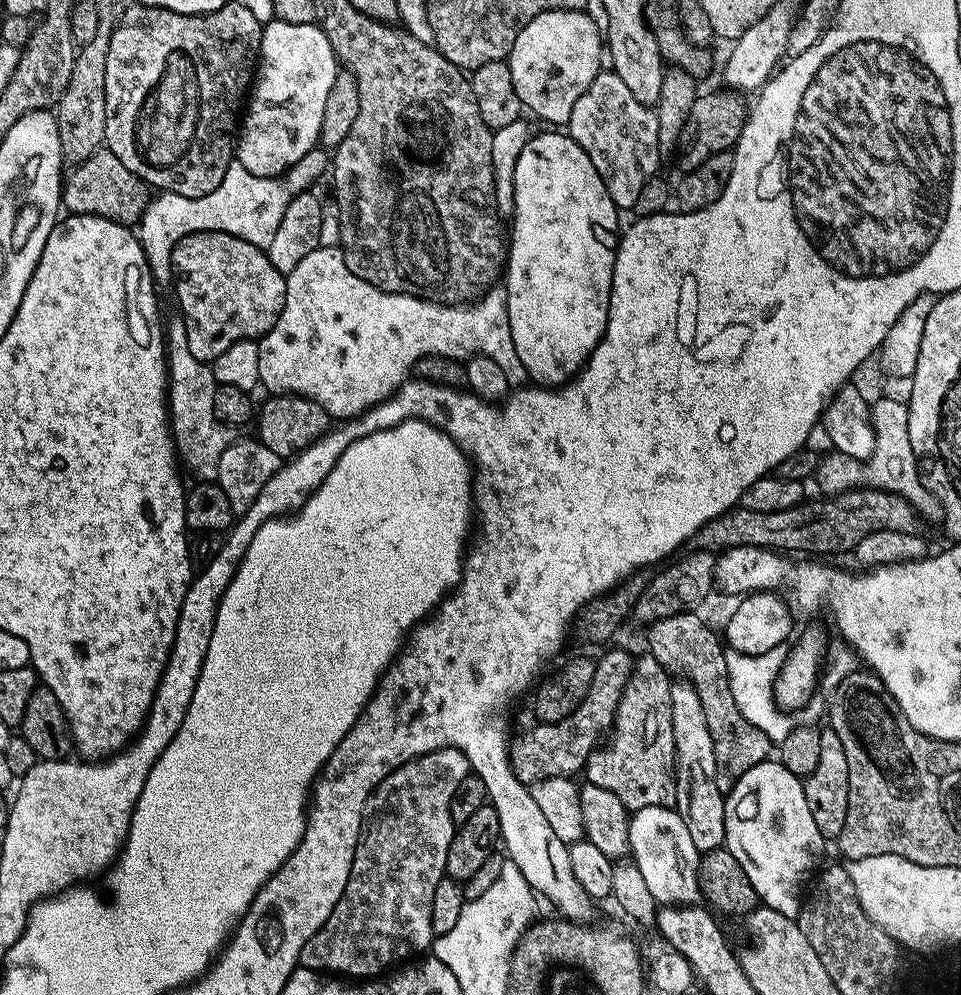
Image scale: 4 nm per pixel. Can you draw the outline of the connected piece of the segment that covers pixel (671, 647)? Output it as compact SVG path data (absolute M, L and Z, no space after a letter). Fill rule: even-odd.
M685 610L647 625L646 652L673 677L691 682L698 693L702 711L706 714L706 730L710 730L710 742L714 742L718 790L727 794L732 791L738 778L746 774L746 770L754 770L754 766L769 759L770 741L766 734L762 734L762 730L758 730L758 726L754 726L754 722L746 722L746 718L742 718L742 710L738 710L738 702L734 702L734 693L730 691L726 666L728 652L717 629L715 632L700 614L696 610Z

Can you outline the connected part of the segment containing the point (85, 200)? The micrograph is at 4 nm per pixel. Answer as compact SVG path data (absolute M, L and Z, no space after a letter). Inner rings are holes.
M107 150L95 152L90 158L86 158L86 162L75 165L69 172L72 173L69 176L67 173L66 179L62 184L62 204L65 209L68 208L67 211L71 215L101 216L119 224L127 224L129 226L139 225L141 216L147 210L150 201L149 185L138 179L130 170L126 170L126 166L122 166L122 162L118 162L118 158L114 158L112 152Z

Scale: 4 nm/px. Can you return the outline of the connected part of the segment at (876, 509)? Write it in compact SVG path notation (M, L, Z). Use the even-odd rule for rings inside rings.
M853 488L851 492L837 492L829 495L827 498L820 498L824 500L812 500L809 499L807 502L796 504L793 508L774 510L770 513L760 513L758 510L746 509L741 506L737 506L730 512L724 512L721 516L708 520L706 526L702 526L697 530L694 537L694 544L697 549L705 552L717 553L719 550L726 548L737 548L738 546L758 546L759 548L770 548L781 554L792 554L788 552L808 552L804 554L820 554L816 552L847 552L851 553L856 544L862 542L867 535L874 534L875 531L900 531L902 534L921 535L922 532L922 521L920 515L916 513L916 508L910 506L910 502L906 498L902 498L898 494L893 492L883 492L877 488Z

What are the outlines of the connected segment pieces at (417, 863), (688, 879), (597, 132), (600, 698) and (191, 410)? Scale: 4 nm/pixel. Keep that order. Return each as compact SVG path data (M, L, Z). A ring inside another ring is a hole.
M439 748L401 764L372 790L364 804L360 837L354 850L346 890L342 890L342 898L338 898L338 906L334 906L328 921L312 935L306 946L302 946L300 964L303 967L325 974L339 974L344 978L376 978L412 958L407 956L423 948L425 951L431 945L434 937L430 906L434 902L438 882L446 876L446 852L454 831L451 818L444 813L448 811L454 790L458 790L458 782L469 774L470 765L464 752L457 748Z
M646 806L637 808L631 813L629 822L630 860L646 881L646 887L660 906L692 906L701 899L699 886L699 866L702 853L694 846L690 833L686 830L686 822L676 813L675 808L662 806Z
M601 70L594 82L590 82L586 94L574 102L566 132L586 150L590 162L594 162L594 170L598 170L602 182L606 182L606 190L610 190L610 198L617 209L635 209L638 193L651 176L657 175L659 168L656 167L662 159L655 111L638 102L616 72Z
M624 648L610 649L604 657L596 660L590 690L570 715L562 718L562 722L557 724L533 723L534 726L529 732L524 732L517 740L515 737L511 741L508 757L520 783L531 786L537 780L550 780L555 776L572 778L583 773L590 754L598 747L602 737L616 720L618 702L622 702L622 690L626 690L626 682L632 677L633 667L633 653L628 653Z
M178 314L173 316L166 324L166 359L169 369L169 415L176 451L197 481L212 482L216 479L222 453L232 443L234 434L231 434L231 427L214 414L214 394L218 385L211 365L191 353L183 317Z

